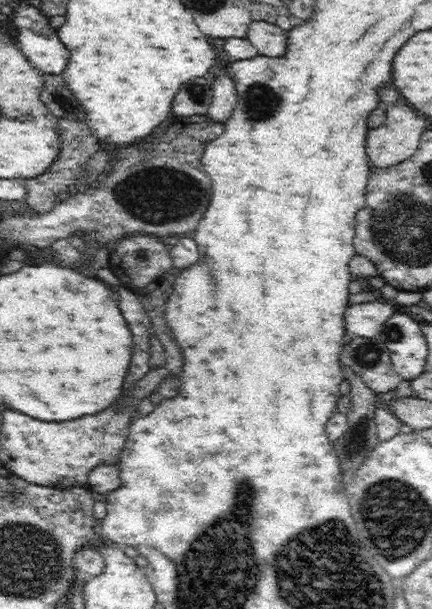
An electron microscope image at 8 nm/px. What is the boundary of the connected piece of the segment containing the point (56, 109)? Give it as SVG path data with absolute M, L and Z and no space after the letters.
M43 74L45 76L45 90L43 90L43 104L58 119L84 120L86 117L83 105L77 100L77 96L67 86L62 74Z

